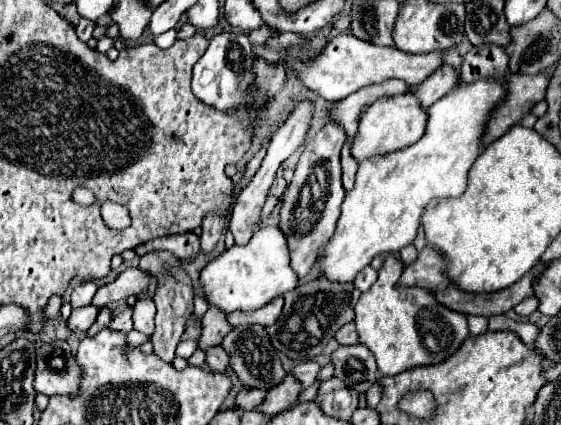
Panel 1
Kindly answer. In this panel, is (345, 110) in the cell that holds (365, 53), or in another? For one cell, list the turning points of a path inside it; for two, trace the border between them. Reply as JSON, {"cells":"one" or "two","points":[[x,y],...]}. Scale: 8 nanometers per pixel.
{"cells":"two","points":[[337,103],[348,95],[355,93],[358,89],[366,87],[366,85],[381,83],[386,79],[401,79],[410,86]]}

